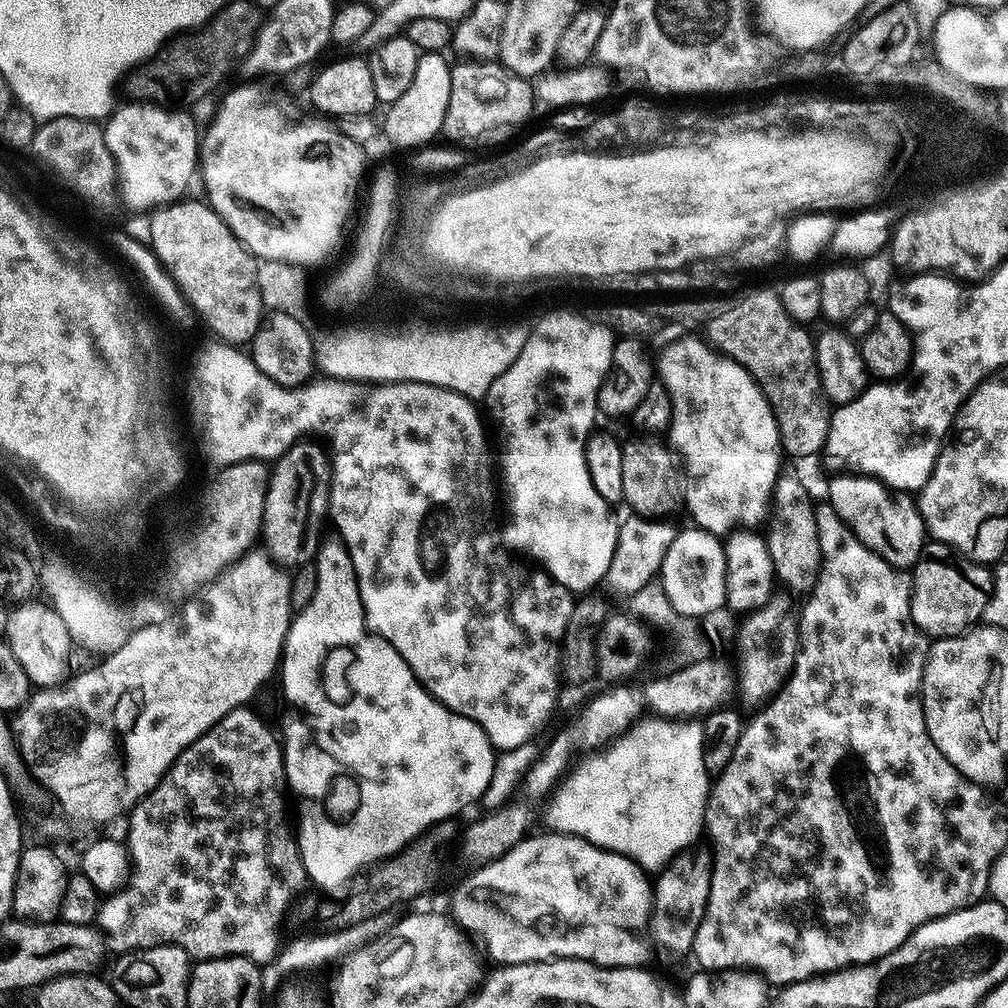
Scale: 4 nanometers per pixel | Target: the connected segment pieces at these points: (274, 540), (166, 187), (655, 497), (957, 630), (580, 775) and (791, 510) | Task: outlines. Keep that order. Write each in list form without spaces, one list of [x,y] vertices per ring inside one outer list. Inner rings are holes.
[[[300,442],[287,448],[270,468],[262,518],[262,548],[281,566],[294,566],[305,559],[304,531],[312,508],[312,462],[309,459],[312,448],[308,444],[311,443]]]
[[[128,102],[125,108],[117,107],[108,117],[103,125],[104,141],[116,163],[118,196],[126,207],[147,213],[179,201],[187,193],[184,191],[192,175],[198,172],[198,132],[196,136],[196,124],[187,114],[187,111],[160,107],[154,103]]]
[[[636,438],[633,444],[625,443],[622,447],[622,494],[623,503],[629,504],[635,515],[649,520],[663,521],[672,518],[676,511],[681,511],[684,503],[682,476],[678,471],[678,460],[667,447],[651,444],[651,439]]]
[[[928,542],[910,569],[910,579],[910,614],[925,636],[958,636],[981,623],[988,596],[992,592],[992,572],[985,565],[966,559],[947,544]]]
[[[696,718],[656,719],[637,720],[607,746],[585,755],[588,757],[556,784],[552,801],[544,812],[548,823],[545,825],[551,831],[565,832],[608,852],[622,854],[645,870],[663,868],[679,852],[699,841],[696,839],[702,836],[704,807],[710,791],[710,777],[702,762],[704,725]]]
[[[784,470],[776,477],[767,524],[766,539],[776,576],[784,579],[794,591],[809,593],[816,584],[816,573],[820,570],[816,509],[807,486],[794,473]]]

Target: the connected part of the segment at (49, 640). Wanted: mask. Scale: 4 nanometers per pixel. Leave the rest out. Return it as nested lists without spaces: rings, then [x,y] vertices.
[[[24,602],[11,613],[9,617],[6,642],[22,662],[22,670],[31,678],[33,685],[40,688],[55,688],[63,685],[69,679],[70,671],[68,667],[72,664],[72,652],[74,645],[67,633],[66,623],[56,613],[55,609],[47,603],[32,604]]]

